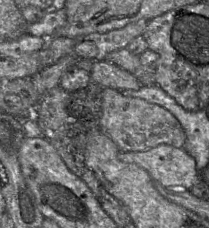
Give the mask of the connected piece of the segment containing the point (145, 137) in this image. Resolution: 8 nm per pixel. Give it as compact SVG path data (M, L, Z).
M105 87L102 91L103 97L100 129L114 141L120 151L145 151L160 144L167 144L176 148L183 148L186 141L186 134L178 119L171 112L144 99L124 96L118 89L115 88Z

